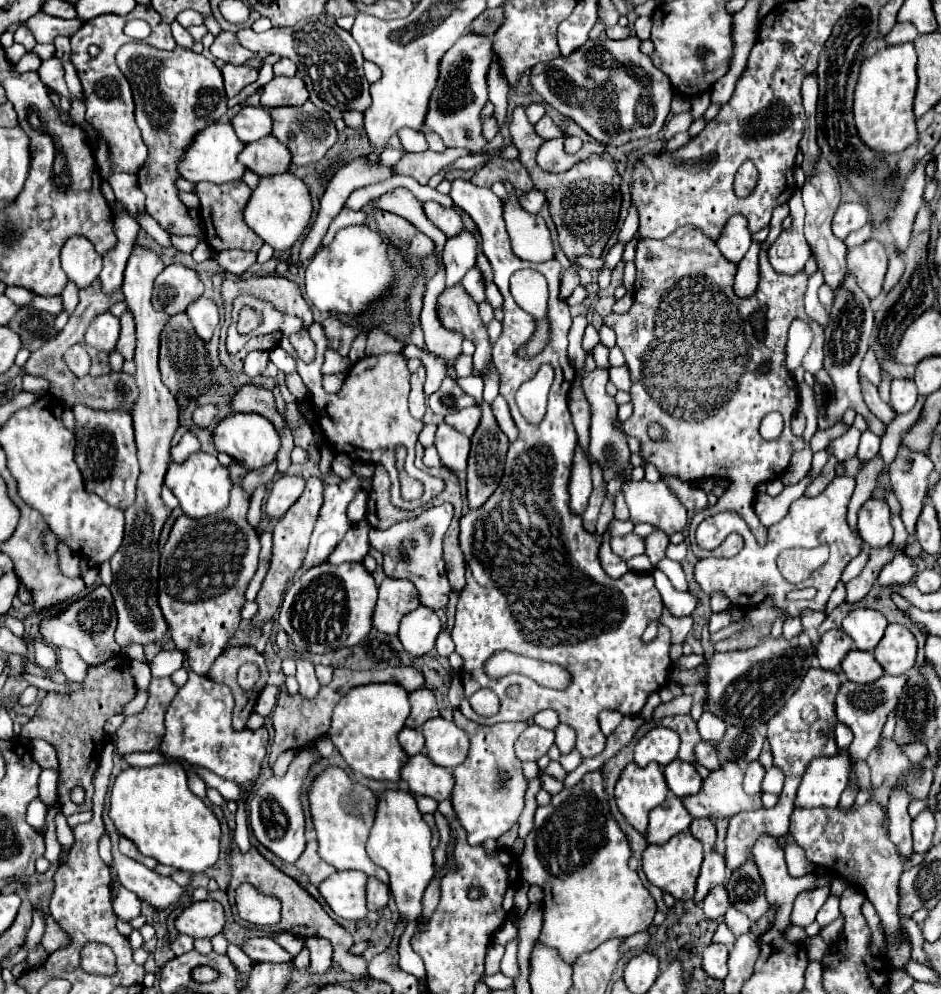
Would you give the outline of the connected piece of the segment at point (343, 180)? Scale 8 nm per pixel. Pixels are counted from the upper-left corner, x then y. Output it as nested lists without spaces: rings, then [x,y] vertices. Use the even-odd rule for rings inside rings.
[[[367,154],[365,156],[357,156],[357,158],[353,158],[351,160],[351,164],[347,164],[345,168],[341,168],[335,176],[333,176],[333,180],[329,182],[329,186],[327,186],[327,192],[321,196],[321,200],[319,200],[319,210],[317,210],[317,218],[315,218],[315,222],[313,222],[313,226],[311,226],[311,230],[307,232],[307,236],[305,236],[305,240],[303,240],[303,244],[301,244],[301,260],[307,260],[307,258],[311,258],[317,250],[319,250],[319,246],[321,246],[321,240],[323,240],[323,236],[325,236],[325,232],[327,232],[327,228],[329,228],[329,224],[331,224],[331,220],[341,212],[341,208],[343,208],[343,204],[345,204],[345,200],[347,200],[347,196],[353,192],[353,190],[357,190],[357,188],[361,188],[361,186],[367,186],[367,184],[375,184],[375,182],[383,182],[383,180],[387,180],[387,178],[391,178],[395,172],[393,172],[393,166],[383,166],[383,164],[369,164],[369,160],[367,160]]]

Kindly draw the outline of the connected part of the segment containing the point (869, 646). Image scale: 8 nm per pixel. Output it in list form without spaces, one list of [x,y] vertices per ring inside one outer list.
[[[857,608],[849,612],[843,620],[843,630],[849,634],[859,650],[873,650],[879,640],[883,638],[887,620],[877,610],[869,608]]]

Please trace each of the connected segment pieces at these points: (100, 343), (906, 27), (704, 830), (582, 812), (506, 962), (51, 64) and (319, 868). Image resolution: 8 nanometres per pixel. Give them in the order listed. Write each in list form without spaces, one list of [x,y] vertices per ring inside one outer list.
[[[111,312],[95,316],[95,320],[91,320],[85,332],[85,344],[103,352],[115,348],[117,338],[119,338],[119,318],[115,318]]]
[[[895,24],[893,30],[883,38],[887,44],[905,44],[905,42],[913,42],[917,38],[917,28],[913,24]]]
[[[693,818],[691,826],[689,826],[691,834],[707,848],[713,848],[715,846],[715,840],[717,840],[717,828],[711,820],[703,820],[703,818]]]
[[[599,770],[587,772],[575,788],[563,788],[551,796],[547,806],[535,810],[535,826],[525,838],[525,850],[519,856],[519,872],[529,884],[537,884],[545,892],[543,900],[543,930],[539,936],[541,944],[555,948],[559,956],[573,964],[583,952],[595,950],[605,940],[615,936],[631,936],[647,930],[657,912],[655,900],[649,890],[641,884],[635,870],[629,868],[631,848],[609,814],[609,804],[603,792],[603,776]]]
[[[513,940],[505,946],[505,956],[501,960],[501,972],[509,978],[519,976],[519,962],[517,962],[517,956],[513,956],[513,948],[517,948],[517,940]]]
[[[57,57],[44,60],[41,68],[39,68],[39,76],[47,82],[47,86],[51,86],[53,90],[57,90],[63,96],[71,96],[69,90],[67,90],[67,84],[65,84],[64,75],[63,65]]]
[[[307,818],[307,824],[305,824],[305,838],[307,838],[307,848],[301,854],[301,858],[295,862],[295,866],[309,876],[311,884],[317,886],[327,876],[331,876],[335,872],[335,868],[319,858],[319,854],[317,854],[317,838],[315,838],[315,830],[313,830],[309,818]]]

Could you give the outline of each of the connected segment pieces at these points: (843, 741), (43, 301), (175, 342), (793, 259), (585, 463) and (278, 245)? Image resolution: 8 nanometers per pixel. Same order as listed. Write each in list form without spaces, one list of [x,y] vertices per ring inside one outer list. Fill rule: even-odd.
[[[837,724],[837,726],[835,726],[835,740],[837,740],[837,744],[839,744],[841,750],[847,750],[847,746],[849,746],[851,740],[853,740],[851,728],[847,728],[845,724]]]
[[[35,296],[33,302],[31,302],[33,308],[37,310],[45,310],[45,312],[51,312],[51,314],[61,314],[63,312],[63,298],[61,296],[55,296],[55,298],[43,298],[43,296]]]
[[[175,314],[169,318],[167,326],[161,334],[159,348],[159,370],[163,384],[169,388],[173,396],[185,396],[189,402],[197,402],[199,396],[205,396],[209,390],[217,390],[217,378],[213,376],[213,366],[209,358],[209,350],[203,340],[199,340],[191,320],[187,314]]]
[[[799,188],[793,192],[793,198],[789,200],[789,208],[791,208],[793,224],[791,224],[791,228],[787,228],[779,234],[775,244],[771,244],[769,262],[775,268],[775,272],[795,276],[795,272],[801,272],[805,262],[811,256],[809,244],[803,236],[805,210],[803,210],[803,202],[799,196]]]
[[[581,446],[575,448],[575,458],[573,458],[573,470],[571,470],[571,480],[569,480],[569,494],[571,494],[571,510],[575,514],[583,514],[587,508],[587,500],[593,492],[591,486],[591,462],[581,450]]]
[[[283,172],[275,176],[263,176],[259,180],[259,186],[251,192],[249,202],[245,204],[243,220],[259,238],[263,238],[269,246],[273,246],[273,250],[283,252],[289,250],[303,234],[305,226],[309,224],[311,210],[313,208],[307,186],[291,172]]]

